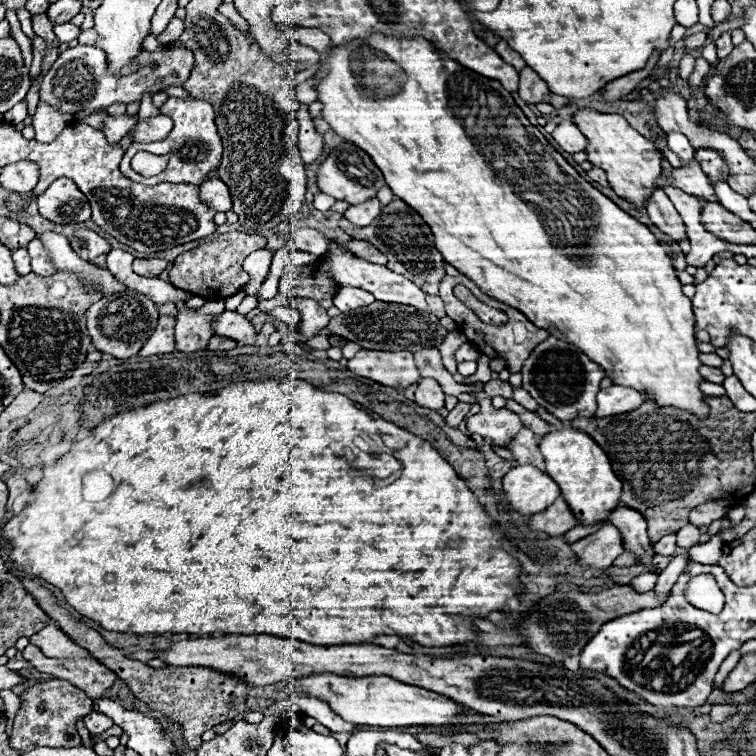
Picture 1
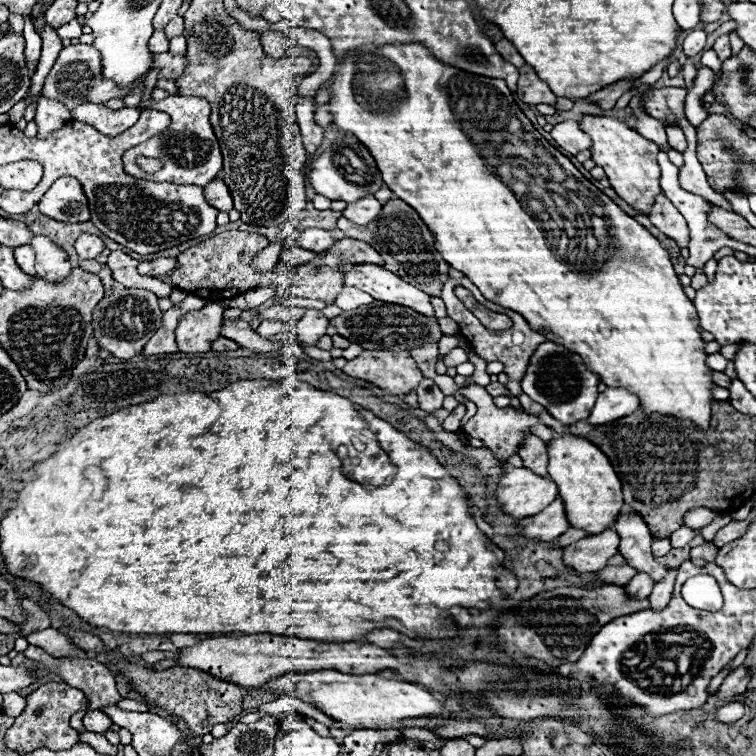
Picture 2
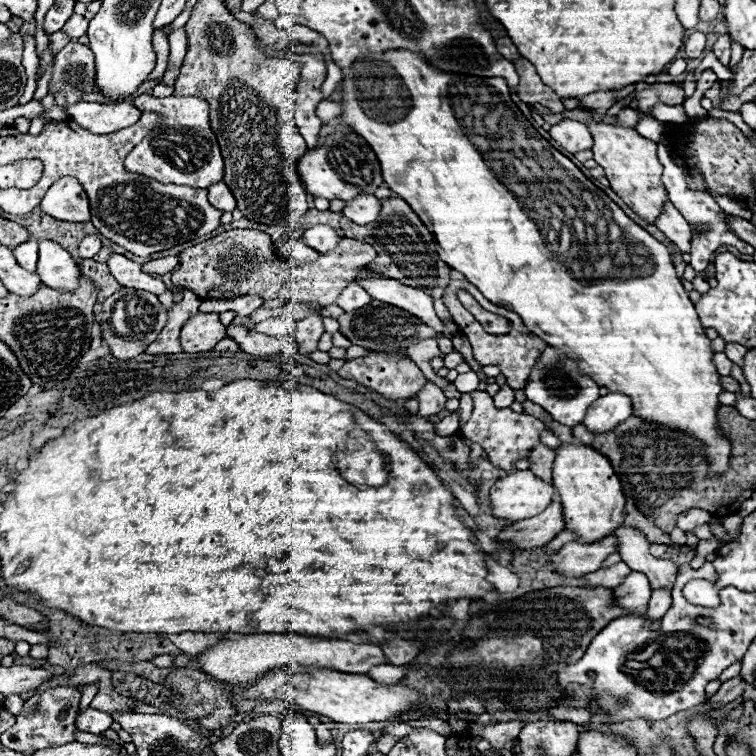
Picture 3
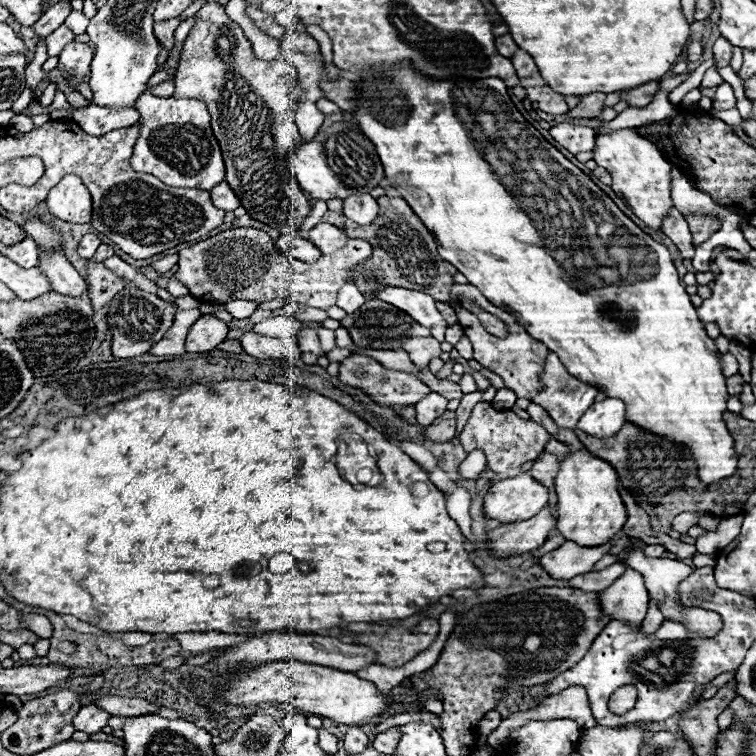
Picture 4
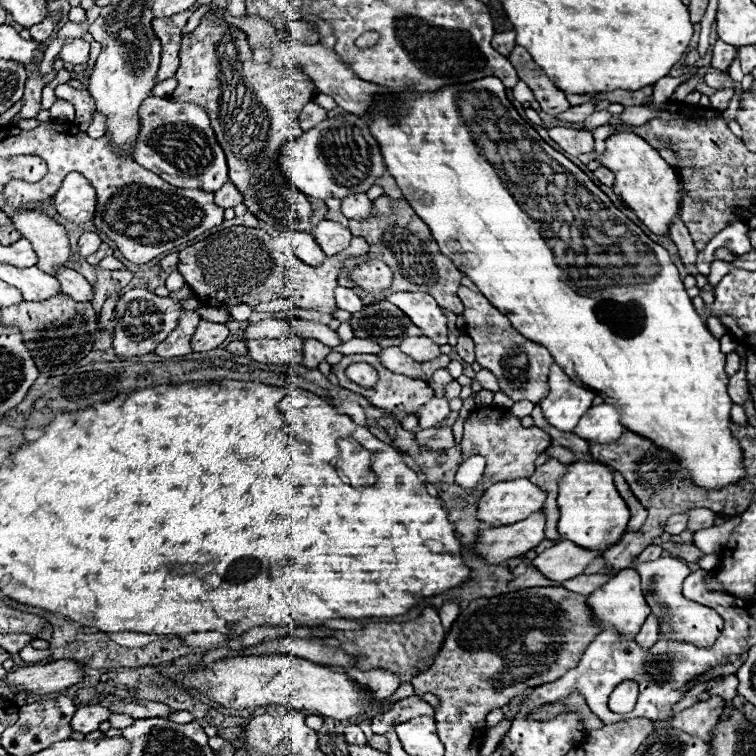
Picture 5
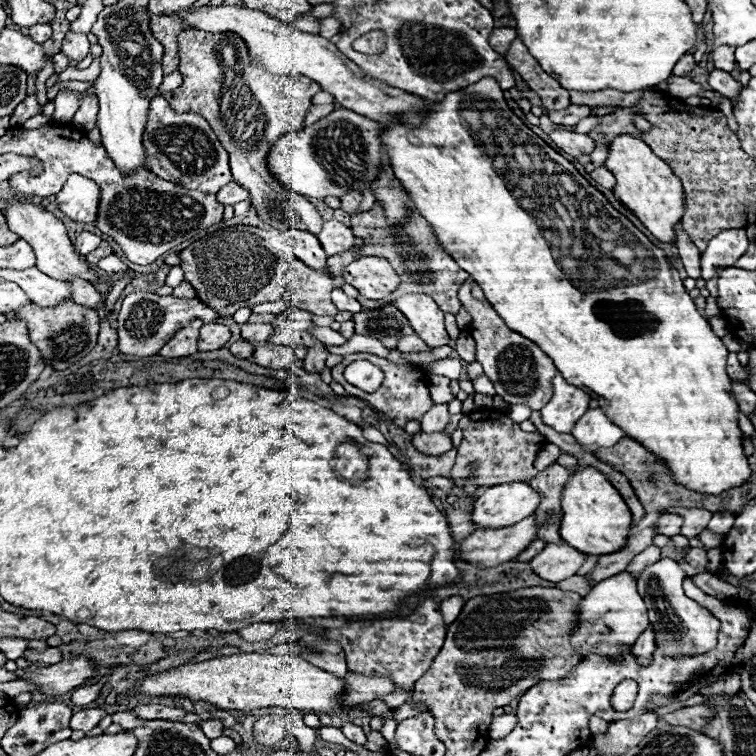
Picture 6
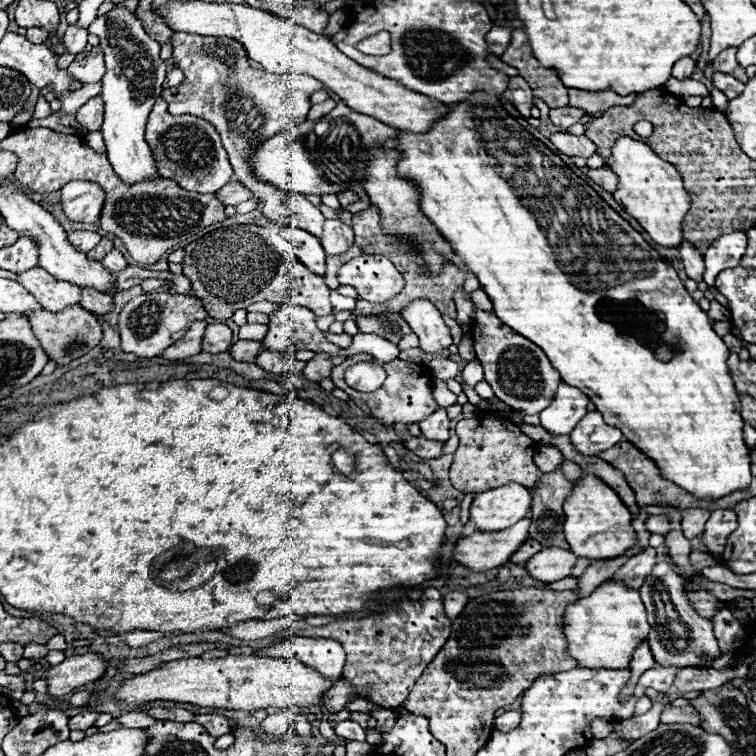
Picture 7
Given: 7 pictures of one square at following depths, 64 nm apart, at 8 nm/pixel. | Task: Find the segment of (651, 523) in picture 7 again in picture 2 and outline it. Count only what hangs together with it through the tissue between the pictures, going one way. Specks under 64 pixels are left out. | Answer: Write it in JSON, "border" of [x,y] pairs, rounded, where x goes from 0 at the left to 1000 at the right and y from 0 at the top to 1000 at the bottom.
{"border":[[[915,672],[915,675],[910,675],[907,683],[905,683],[905,696],[918,698],[918,701],[931,698],[931,696],[937,696],[950,680],[952,680],[952,677],[947,677],[947,675],[942,675],[942,672]]]}

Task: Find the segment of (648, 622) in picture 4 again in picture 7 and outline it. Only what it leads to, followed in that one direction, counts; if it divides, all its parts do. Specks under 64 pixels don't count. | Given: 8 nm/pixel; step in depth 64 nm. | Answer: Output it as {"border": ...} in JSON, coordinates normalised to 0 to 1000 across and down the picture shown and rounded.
{"border":[[[852,844],[844,854],[841,854],[841,862],[836,868],[836,876],[833,876],[833,884],[836,884],[836,899],[844,899],[847,892],[852,892],[857,884],[865,881],[865,870],[862,870],[862,862],[860,862],[860,854],[857,854],[857,847]]]}

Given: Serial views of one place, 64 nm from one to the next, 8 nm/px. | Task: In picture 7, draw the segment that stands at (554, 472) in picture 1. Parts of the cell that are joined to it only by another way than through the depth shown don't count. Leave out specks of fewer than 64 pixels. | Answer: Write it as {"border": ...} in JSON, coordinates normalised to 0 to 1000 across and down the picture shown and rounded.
{"border":[[[772,627],[759,638],[754,659],[746,664],[746,709],[754,728],[767,738],[810,738],[825,733],[841,720],[841,704],[836,698],[836,680],[817,659],[817,653],[786,627]]]}

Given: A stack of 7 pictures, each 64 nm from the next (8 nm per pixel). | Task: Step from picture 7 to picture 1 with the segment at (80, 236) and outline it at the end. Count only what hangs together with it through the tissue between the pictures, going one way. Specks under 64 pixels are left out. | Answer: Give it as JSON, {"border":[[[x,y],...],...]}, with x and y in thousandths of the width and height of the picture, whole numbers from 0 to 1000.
{"border":[[[116,302],[101,304],[95,310],[93,323],[95,323],[98,333],[111,344],[124,344],[132,336],[143,336],[148,331],[148,325],[132,310],[127,310],[124,304],[116,304]]]}

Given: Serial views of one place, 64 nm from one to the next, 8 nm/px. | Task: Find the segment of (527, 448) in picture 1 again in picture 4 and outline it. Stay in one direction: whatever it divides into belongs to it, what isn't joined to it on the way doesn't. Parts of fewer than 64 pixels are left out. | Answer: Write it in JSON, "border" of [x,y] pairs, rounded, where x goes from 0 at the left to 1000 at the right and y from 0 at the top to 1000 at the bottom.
{"border":[[[717,598],[706,616],[701,619],[701,627],[714,635],[720,643],[725,643],[728,648],[733,646],[733,630],[735,630],[735,622],[738,622],[738,606],[735,601],[728,601],[728,598]]]}

